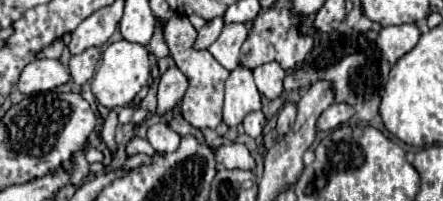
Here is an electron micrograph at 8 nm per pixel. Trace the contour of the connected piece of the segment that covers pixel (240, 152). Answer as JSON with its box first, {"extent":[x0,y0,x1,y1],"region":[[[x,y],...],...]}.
{"extent":[215,143,255,169],"region":[[[229,143],[215,149],[217,165],[223,165],[227,169],[253,169],[255,161],[249,155],[249,149],[241,143]]]}

